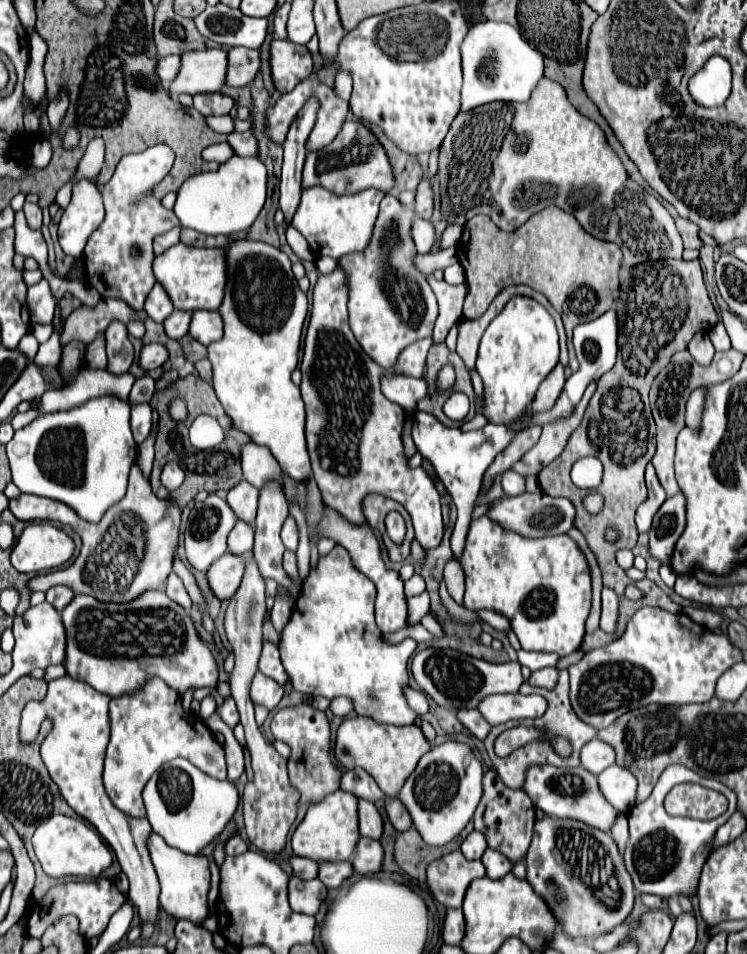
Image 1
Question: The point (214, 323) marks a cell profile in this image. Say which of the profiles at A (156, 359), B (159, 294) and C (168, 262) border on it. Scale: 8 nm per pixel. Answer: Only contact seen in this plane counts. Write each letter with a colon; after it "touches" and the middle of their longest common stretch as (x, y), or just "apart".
A: apart
B: apart
C: touches (206, 309)

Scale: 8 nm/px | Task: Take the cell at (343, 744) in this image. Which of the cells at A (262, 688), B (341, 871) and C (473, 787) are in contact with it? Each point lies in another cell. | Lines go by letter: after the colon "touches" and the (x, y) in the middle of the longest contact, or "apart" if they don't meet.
A: apart
B: apart
C: touches (413, 770)

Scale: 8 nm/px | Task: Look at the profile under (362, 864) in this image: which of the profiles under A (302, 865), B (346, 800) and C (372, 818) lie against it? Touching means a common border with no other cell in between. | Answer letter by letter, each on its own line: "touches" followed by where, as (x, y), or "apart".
A: apart
B: touches (355, 848)
C: touches (370, 838)

